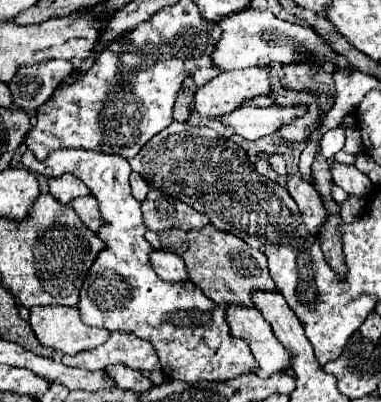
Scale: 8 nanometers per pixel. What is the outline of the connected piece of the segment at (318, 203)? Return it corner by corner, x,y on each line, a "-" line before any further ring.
295,174
287,176
287,190
293,196
293,200
297,202
299,214
301,214
307,230
315,238
319,238
321,226
327,218
327,210
323,206
321,196
317,194
317,190
307,180
303,180
301,176
295,176

